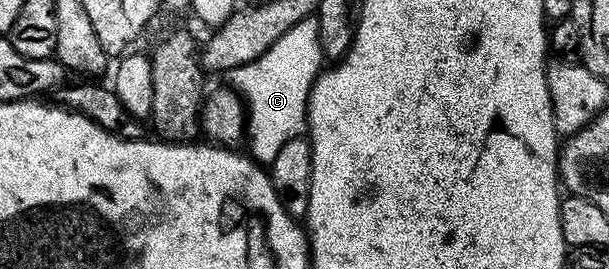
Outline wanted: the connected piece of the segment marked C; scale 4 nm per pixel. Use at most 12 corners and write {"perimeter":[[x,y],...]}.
{"perimeter":[[301,23],[228,73],[249,113],[255,162],[305,134],[323,63]]}

